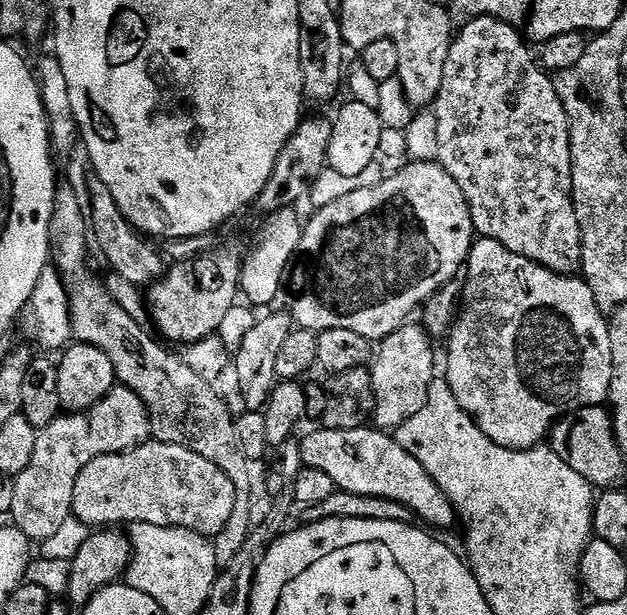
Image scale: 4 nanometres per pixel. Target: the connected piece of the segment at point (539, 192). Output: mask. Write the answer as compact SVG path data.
M473 17L464 25L467 26L460 33L458 30L454 34L449 47L449 59L445 59L445 75L441 79L441 91L433 106L437 117L438 142L440 143L438 164L442 165L445 171L449 171L449 175L453 175L457 187L461 187L461 191L469 203L475 232L479 237L493 239L497 243L501 243L501 247L505 247L554 273L578 274L583 263L583 236L581 235L581 223L577 223L577 211L573 203L571 124L567 118L565 107L555 90L554 80L545 72L542 64L537 60L536 54L535 57L531 54L530 47L532 48L532 46L528 44L524 34L516 26L505 23L496 17Z

